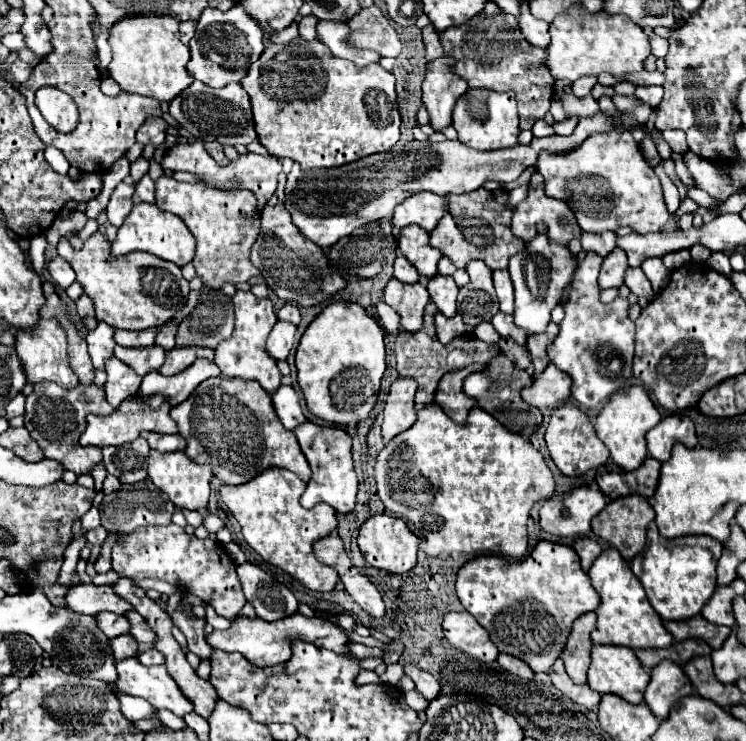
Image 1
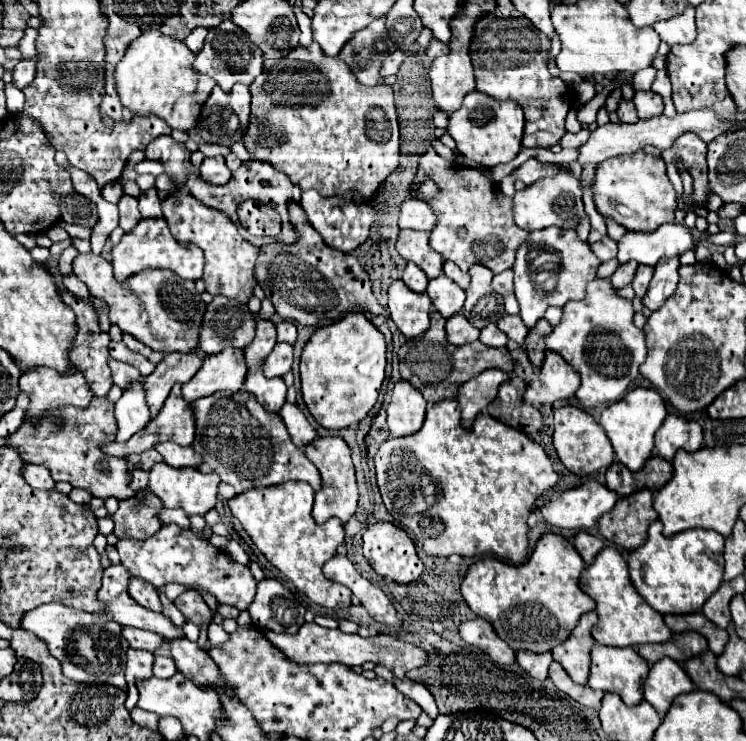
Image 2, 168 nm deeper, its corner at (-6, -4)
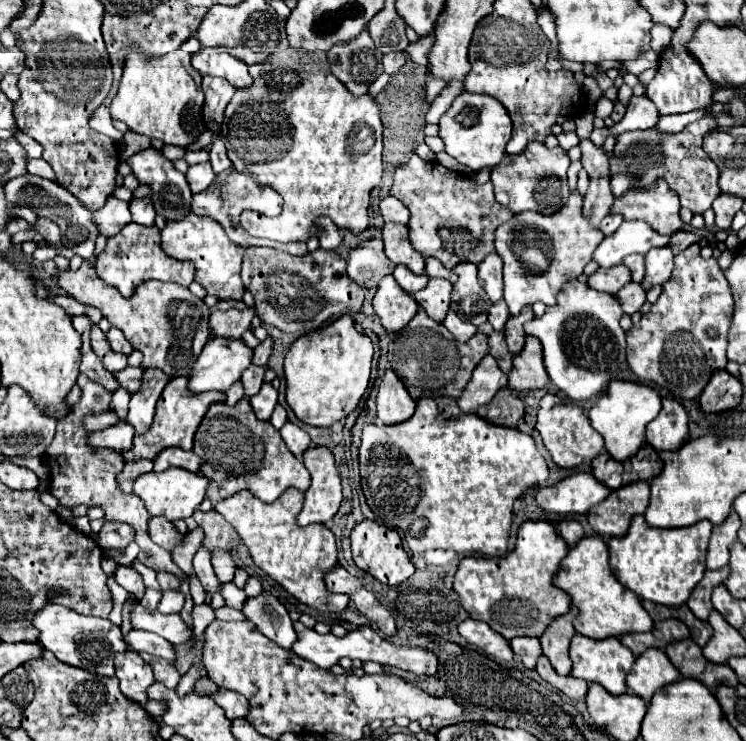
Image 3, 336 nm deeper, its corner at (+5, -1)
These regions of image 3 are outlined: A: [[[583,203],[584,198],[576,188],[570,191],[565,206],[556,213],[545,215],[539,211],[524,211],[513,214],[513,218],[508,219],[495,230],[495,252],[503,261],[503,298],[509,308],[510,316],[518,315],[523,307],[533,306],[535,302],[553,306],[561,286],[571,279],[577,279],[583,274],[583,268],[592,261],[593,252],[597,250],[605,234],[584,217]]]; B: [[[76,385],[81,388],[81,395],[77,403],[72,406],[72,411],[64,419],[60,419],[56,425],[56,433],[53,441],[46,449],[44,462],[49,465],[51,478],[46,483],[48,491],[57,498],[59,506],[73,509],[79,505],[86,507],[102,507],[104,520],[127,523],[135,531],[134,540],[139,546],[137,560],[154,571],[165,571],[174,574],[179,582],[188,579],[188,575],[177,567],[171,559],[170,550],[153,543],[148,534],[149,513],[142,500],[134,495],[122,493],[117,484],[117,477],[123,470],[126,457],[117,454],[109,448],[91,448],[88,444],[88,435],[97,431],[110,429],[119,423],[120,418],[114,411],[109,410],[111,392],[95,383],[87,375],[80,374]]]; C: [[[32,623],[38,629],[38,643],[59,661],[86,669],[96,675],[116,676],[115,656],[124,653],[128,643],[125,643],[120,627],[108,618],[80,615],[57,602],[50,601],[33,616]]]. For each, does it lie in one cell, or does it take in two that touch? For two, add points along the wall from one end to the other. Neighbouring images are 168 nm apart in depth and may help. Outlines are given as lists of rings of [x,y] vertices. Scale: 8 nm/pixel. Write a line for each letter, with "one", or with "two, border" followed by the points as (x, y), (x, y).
A: one
B: two, border (108, 409), (89, 413), (83, 419), (83, 427), (88, 434)
C: one

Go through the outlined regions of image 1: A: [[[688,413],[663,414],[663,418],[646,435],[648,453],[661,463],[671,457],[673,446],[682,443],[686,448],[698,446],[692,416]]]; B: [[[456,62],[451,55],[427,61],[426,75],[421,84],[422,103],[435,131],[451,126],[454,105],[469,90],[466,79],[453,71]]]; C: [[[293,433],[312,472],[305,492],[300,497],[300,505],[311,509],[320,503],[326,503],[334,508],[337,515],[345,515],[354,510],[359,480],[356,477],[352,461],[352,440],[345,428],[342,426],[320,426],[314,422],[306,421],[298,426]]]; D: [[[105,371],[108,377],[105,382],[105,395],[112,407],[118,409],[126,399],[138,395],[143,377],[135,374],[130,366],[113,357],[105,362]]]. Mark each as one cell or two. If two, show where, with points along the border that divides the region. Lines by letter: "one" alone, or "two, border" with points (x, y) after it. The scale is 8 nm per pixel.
A: one
B: one
C: one
D: one

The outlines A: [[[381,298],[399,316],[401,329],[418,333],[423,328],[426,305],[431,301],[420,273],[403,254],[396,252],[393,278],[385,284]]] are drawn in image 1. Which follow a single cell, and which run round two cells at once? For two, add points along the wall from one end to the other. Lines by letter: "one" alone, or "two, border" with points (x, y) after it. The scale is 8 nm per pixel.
A: two, border (393, 278), (396, 277), (405, 283), (422, 282)

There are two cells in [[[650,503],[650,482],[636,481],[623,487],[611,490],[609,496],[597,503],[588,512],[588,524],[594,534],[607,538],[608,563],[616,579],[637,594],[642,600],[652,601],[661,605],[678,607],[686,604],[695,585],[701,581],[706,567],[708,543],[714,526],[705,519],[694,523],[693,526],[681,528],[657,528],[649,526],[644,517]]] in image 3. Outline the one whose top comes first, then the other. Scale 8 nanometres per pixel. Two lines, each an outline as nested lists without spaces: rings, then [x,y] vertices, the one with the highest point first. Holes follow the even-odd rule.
[[[636,481],[611,490],[609,496],[588,512],[588,524],[594,534],[619,537],[627,533],[631,518],[644,514],[650,503],[650,482]]]
[[[644,514],[635,515],[625,535],[607,538],[609,567],[616,579],[642,600],[670,607],[686,604],[707,570],[706,555],[713,526],[703,519],[689,527],[657,528],[649,526]]]

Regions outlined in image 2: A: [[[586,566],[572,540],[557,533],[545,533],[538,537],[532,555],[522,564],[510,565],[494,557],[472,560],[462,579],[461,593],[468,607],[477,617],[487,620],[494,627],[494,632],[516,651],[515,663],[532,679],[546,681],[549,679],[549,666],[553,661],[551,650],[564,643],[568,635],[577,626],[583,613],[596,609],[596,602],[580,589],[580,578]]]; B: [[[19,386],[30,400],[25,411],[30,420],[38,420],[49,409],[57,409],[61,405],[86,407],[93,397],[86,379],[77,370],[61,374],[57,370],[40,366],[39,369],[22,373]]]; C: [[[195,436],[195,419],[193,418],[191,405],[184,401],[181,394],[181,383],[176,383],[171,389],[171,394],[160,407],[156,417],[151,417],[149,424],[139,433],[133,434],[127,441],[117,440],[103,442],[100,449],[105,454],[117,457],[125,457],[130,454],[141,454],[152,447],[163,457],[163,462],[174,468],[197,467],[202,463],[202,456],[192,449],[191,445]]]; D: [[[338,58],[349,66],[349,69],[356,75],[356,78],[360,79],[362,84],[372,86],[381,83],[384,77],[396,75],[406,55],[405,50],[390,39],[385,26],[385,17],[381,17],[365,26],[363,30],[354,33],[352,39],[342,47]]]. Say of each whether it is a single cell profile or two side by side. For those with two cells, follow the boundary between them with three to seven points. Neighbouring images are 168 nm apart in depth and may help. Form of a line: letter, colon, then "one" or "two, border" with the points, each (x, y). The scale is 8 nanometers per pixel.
A: two, border (516, 652), (521, 650), (533, 653), (550, 652)
B: one
C: two, border (152, 446), (164, 440), (190, 446)
D: two, border (398, 46), (383, 60), (378, 72), (381, 79)

